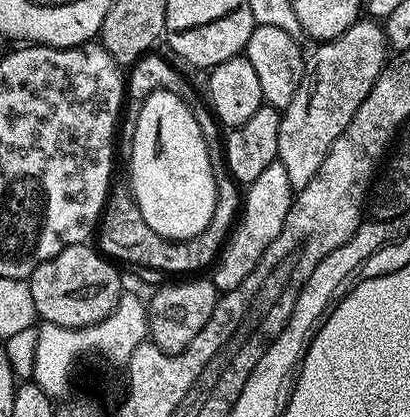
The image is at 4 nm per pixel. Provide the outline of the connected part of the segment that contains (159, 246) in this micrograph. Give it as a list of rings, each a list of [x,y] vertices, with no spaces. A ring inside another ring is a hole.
[[[148,52],[136,60],[125,74],[125,90],[130,97],[144,99],[153,92],[164,90],[180,95],[183,102],[193,112],[193,120],[201,124],[201,136],[205,136],[205,148],[209,152],[211,167],[215,170],[215,211],[209,224],[197,236],[176,240],[161,238],[141,216],[141,208],[135,203],[135,196],[126,181],[116,181],[110,187],[107,202],[103,205],[102,215],[97,223],[97,246],[108,259],[116,263],[128,262],[131,266],[144,266],[147,270],[160,270],[171,276],[191,276],[210,267],[219,256],[231,227],[237,221],[241,210],[241,190],[227,169],[225,157],[225,138],[217,121],[214,110],[205,104],[200,91],[193,89],[178,72],[163,59],[162,53]],[[239,189],[239,190],[238,190]],[[194,270],[199,270],[195,271]],[[192,273],[192,274],[191,274]]]

